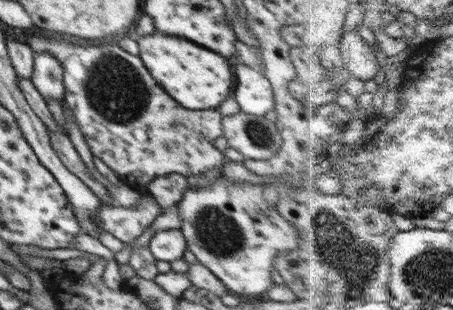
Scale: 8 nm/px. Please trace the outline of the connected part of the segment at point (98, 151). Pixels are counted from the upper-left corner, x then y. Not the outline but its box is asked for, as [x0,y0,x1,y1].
[24,31,226,195]

